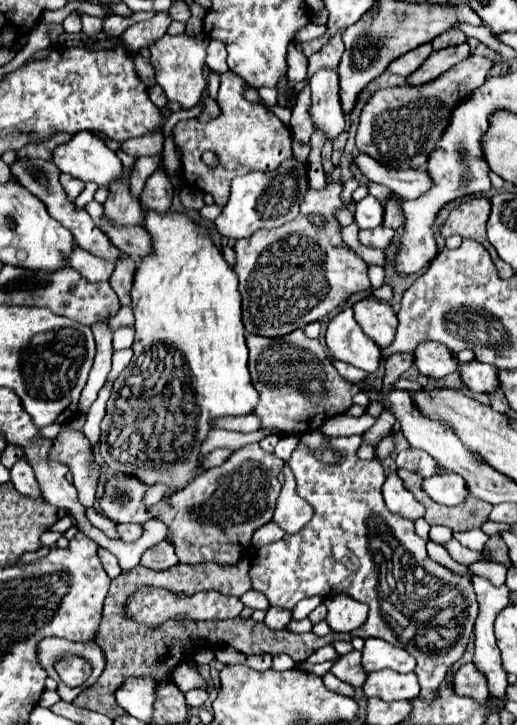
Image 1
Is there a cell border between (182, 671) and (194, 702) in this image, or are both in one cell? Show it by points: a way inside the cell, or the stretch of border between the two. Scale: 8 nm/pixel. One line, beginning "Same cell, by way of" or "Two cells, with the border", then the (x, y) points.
Two cells, with the border (184, 693), (188, 692), (189, 690), (192, 690), (193, 688), (198, 687), (203, 687), (205, 689)

